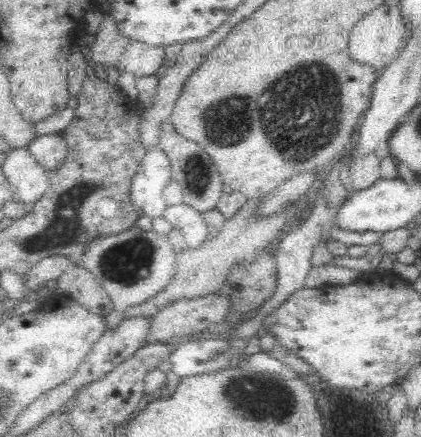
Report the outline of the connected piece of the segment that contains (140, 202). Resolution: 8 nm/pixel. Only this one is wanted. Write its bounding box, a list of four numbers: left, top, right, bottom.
[130,144,170,219]

